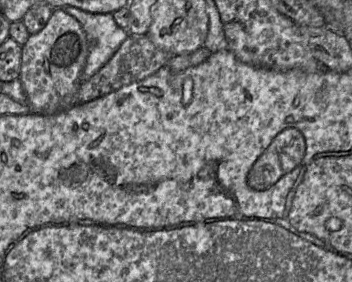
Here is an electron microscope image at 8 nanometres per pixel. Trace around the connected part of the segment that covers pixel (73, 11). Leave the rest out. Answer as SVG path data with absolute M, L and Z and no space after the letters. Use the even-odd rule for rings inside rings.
M64 6L57 9L63 9L67 14L74 17L86 33L89 51L85 67L81 74L81 82L83 82L91 78L111 59L124 40L129 36L129 33L126 29L116 24L112 13L90 13L73 6Z

